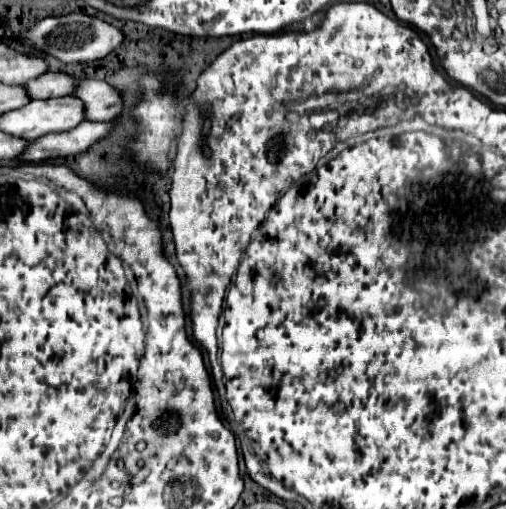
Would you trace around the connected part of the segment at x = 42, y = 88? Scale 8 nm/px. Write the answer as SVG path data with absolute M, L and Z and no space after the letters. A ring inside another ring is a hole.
M51 71L25 83L31 99L51 99L51 97L73 95L73 85L77 85L75 77L67 73L51 73Z

